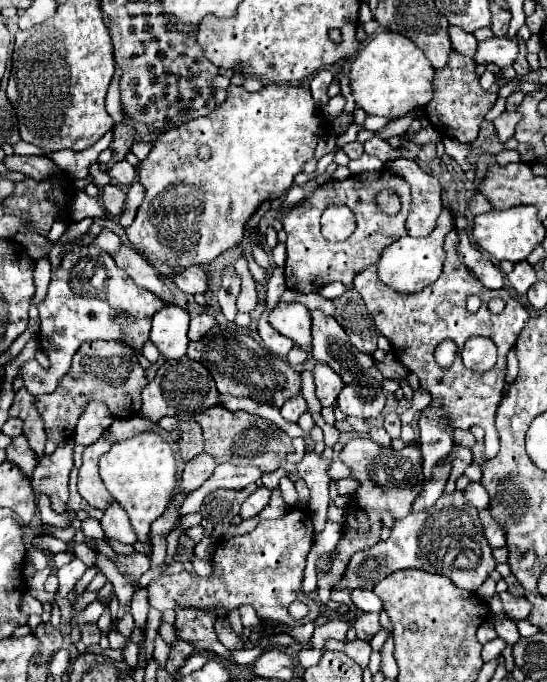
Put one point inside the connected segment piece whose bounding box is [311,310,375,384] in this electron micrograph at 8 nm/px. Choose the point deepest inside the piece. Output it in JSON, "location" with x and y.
{"location":[331,345]}

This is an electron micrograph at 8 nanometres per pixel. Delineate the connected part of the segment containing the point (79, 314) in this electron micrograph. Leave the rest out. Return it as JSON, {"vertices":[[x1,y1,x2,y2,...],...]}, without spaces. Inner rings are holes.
{"vertices":[[111,256,99,258,99,264,61,264,51,276,47,298,39,304,41,350,47,352,51,368,43,370,39,362,27,362,19,370,23,386,33,396,55,392,59,380,71,368,73,354,89,340,125,340,141,352,143,342,149,338,151,318,163,306,165,302,157,300,151,292,141,290]]}

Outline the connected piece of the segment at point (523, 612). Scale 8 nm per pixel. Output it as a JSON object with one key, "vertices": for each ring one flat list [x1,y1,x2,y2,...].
{"vertices":[[501,592,499,594,501,602,503,602,503,612,511,618,511,620,521,620,527,618,531,612,531,604,525,598,515,598,509,592]]}

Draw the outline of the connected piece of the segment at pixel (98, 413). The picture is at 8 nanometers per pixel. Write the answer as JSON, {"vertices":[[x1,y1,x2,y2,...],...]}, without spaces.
{"vertices":[[89,402,85,412,81,414,81,418,77,422,73,440,77,444,89,446,89,444,93,444,93,442,97,442,101,438,103,430,109,428,113,420,115,420,115,416,109,412,109,408,105,408,105,404]]}

